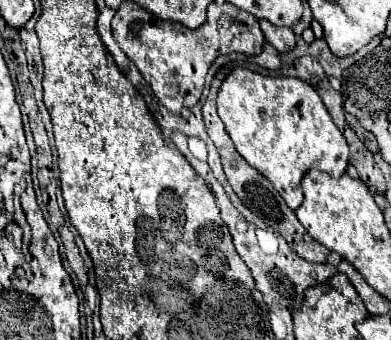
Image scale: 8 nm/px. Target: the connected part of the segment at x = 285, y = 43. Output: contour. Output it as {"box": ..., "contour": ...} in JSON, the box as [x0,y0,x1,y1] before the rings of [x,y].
{"box":[260,20,296,52],"contour":[[[260,20],[260,26],[262,26],[262,32],[266,36],[266,40],[278,50],[278,52],[290,52],[294,50],[296,46],[296,36],[290,28],[280,28],[280,26],[274,26],[272,22],[268,20]]]}

